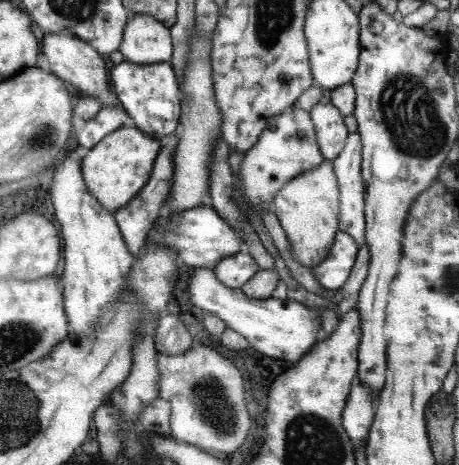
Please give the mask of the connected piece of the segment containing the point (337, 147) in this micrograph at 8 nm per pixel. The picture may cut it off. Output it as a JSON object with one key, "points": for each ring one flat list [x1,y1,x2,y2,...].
{"points":[[327,90,323,98,311,108,310,114,315,123,321,155,326,162,332,162,344,151,350,133,344,115,333,105]]}

